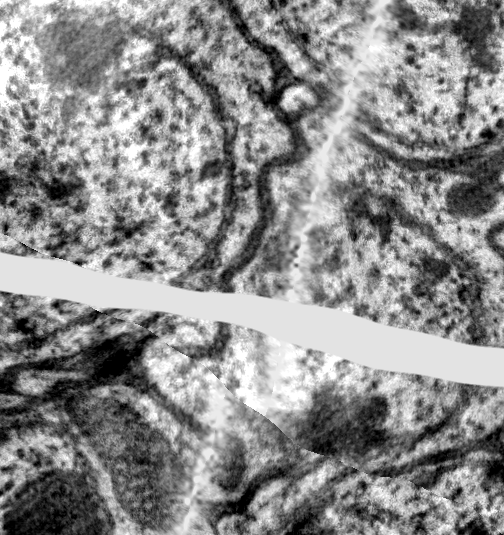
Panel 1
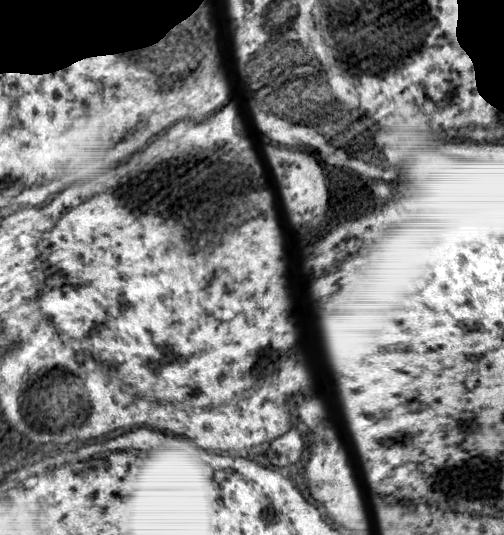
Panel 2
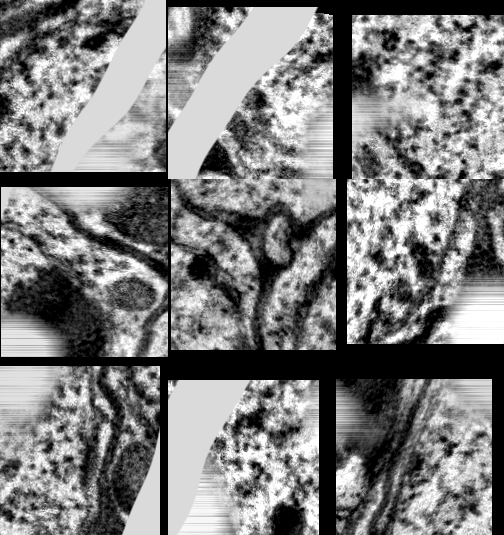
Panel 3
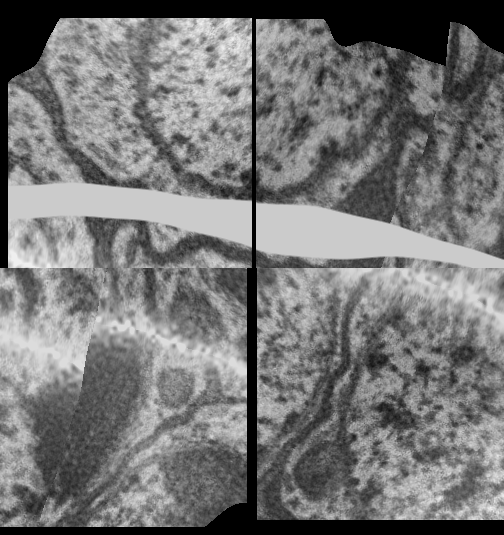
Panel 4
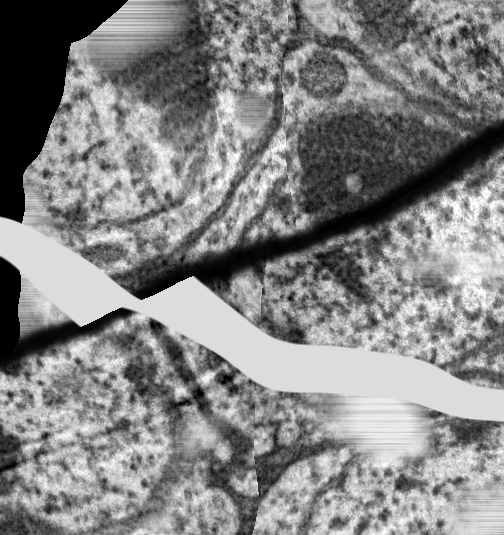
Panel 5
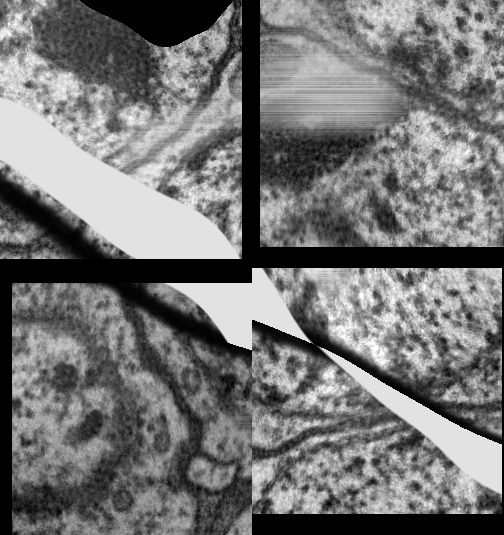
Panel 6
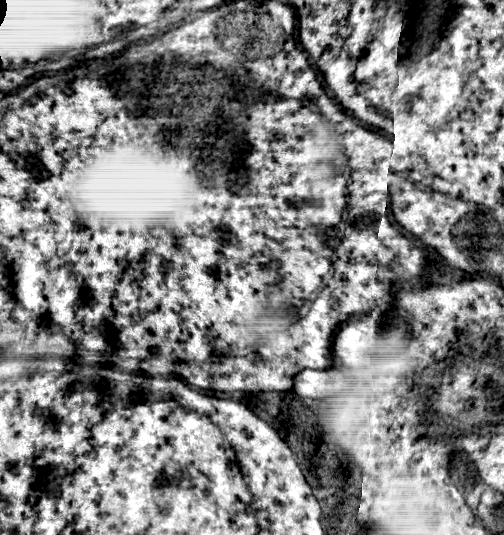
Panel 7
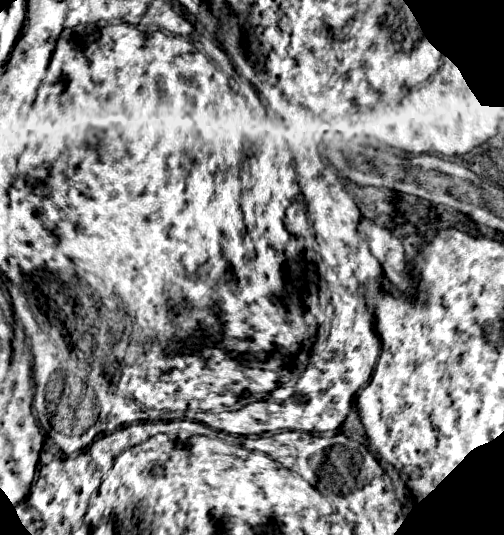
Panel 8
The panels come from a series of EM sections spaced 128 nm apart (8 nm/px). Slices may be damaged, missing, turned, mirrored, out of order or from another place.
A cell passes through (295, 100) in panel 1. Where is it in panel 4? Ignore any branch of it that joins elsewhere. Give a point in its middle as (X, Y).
(121, 246)

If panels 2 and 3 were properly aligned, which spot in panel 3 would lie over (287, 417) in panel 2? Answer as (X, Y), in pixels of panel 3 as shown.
(302, 254)

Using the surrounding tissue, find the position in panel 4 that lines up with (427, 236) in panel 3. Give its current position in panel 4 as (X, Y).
(343, 144)

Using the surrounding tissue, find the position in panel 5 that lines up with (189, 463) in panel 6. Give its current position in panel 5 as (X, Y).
(213, 474)

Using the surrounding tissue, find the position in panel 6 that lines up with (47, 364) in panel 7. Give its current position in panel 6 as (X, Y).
(469, 414)

